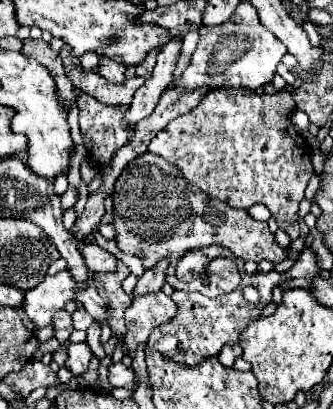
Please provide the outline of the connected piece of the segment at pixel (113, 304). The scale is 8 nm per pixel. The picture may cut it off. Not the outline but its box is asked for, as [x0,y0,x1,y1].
[93,263,133,339]

